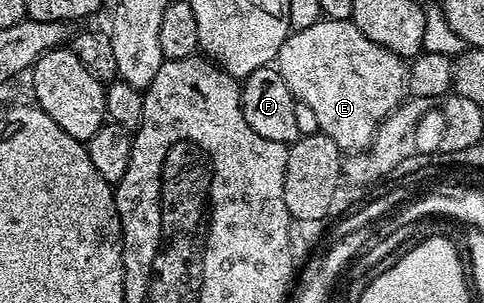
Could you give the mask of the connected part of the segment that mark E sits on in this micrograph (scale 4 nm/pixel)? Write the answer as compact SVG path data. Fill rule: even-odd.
M323 17L312 28L295 30L284 40L276 59L276 69L284 76L284 84L294 93L295 99L312 108L319 131L331 137L342 152L362 152L374 140L379 126L402 105L407 97L407 63L388 48L368 40L353 20L332 20Z

